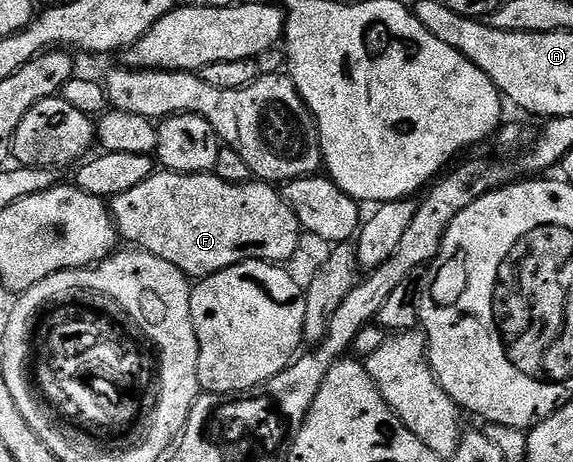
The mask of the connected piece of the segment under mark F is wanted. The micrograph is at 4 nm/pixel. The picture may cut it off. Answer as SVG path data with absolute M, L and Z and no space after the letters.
M170 170L156 171L148 180L141 182L139 186L133 186L131 190L125 190L125 194L114 197L110 201L109 207L115 222L115 226L120 237L123 236L128 240L128 245L141 246L142 251L151 252L155 256L165 258L165 262L173 262L173 266L177 266L189 278L202 278L210 276L212 272L219 272L222 268L227 268L230 264L234 264L236 260L244 258L254 258L257 260L269 260L272 262L283 262L286 256L296 255L299 247L299 238L301 229L299 227L299 219L297 214L293 214L293 210L287 205L283 198L283 193L278 187L272 186L267 182L242 182L239 184L231 184L228 180L223 180L218 174L211 172L172 172Z

